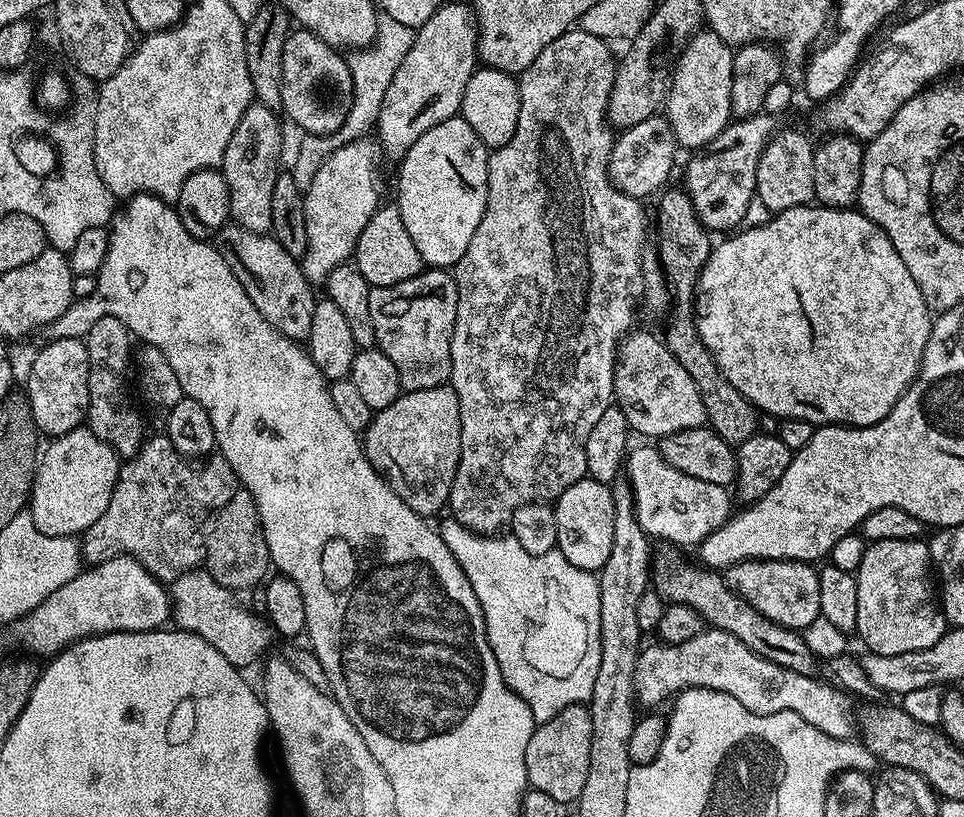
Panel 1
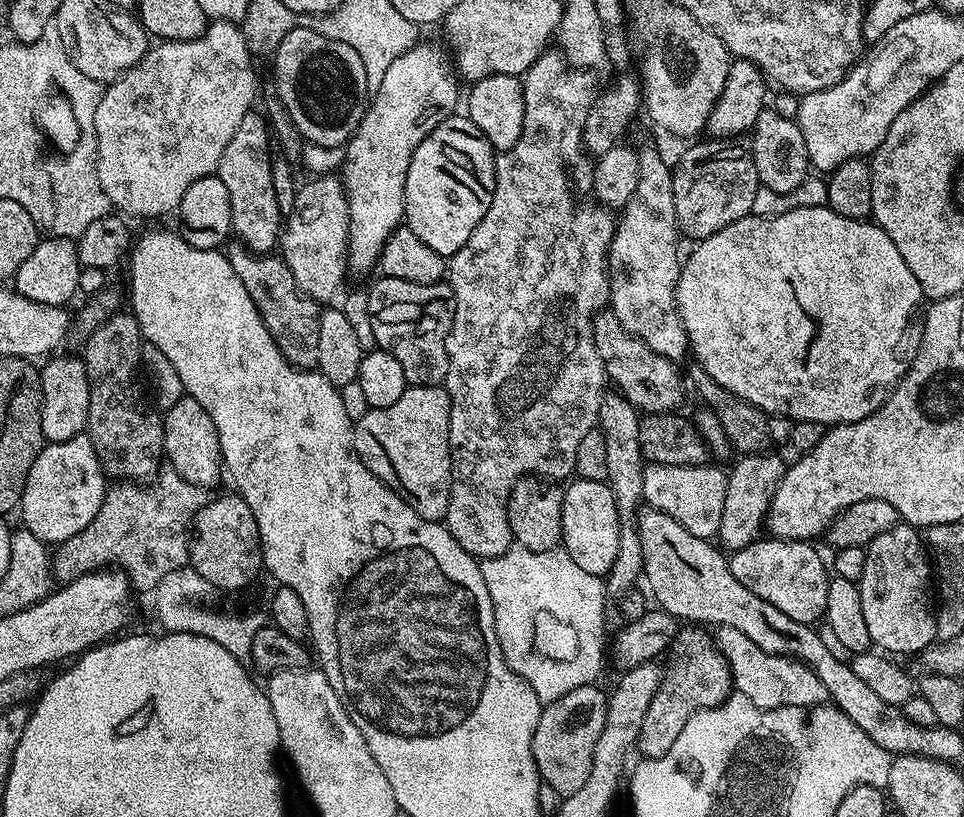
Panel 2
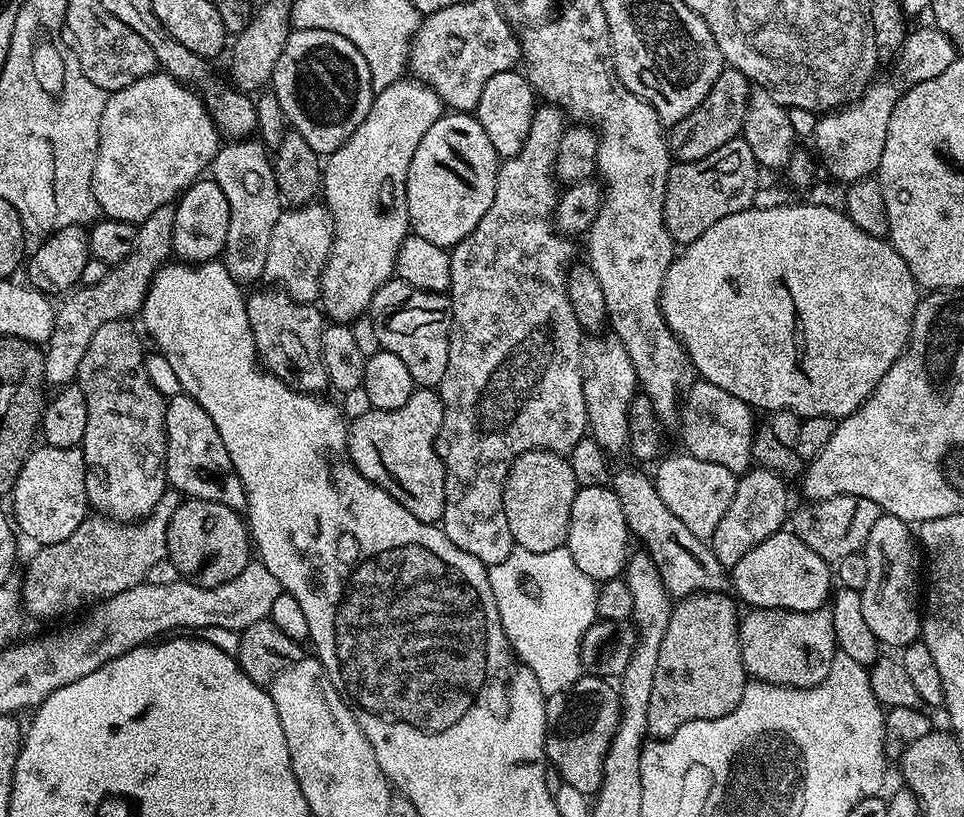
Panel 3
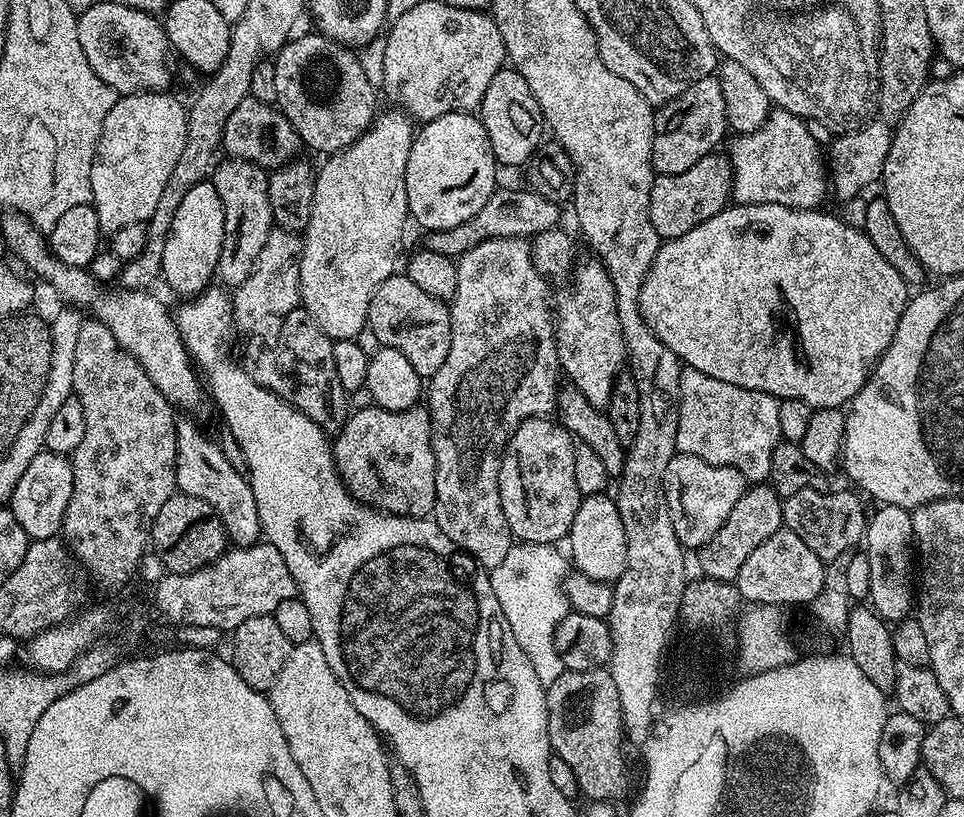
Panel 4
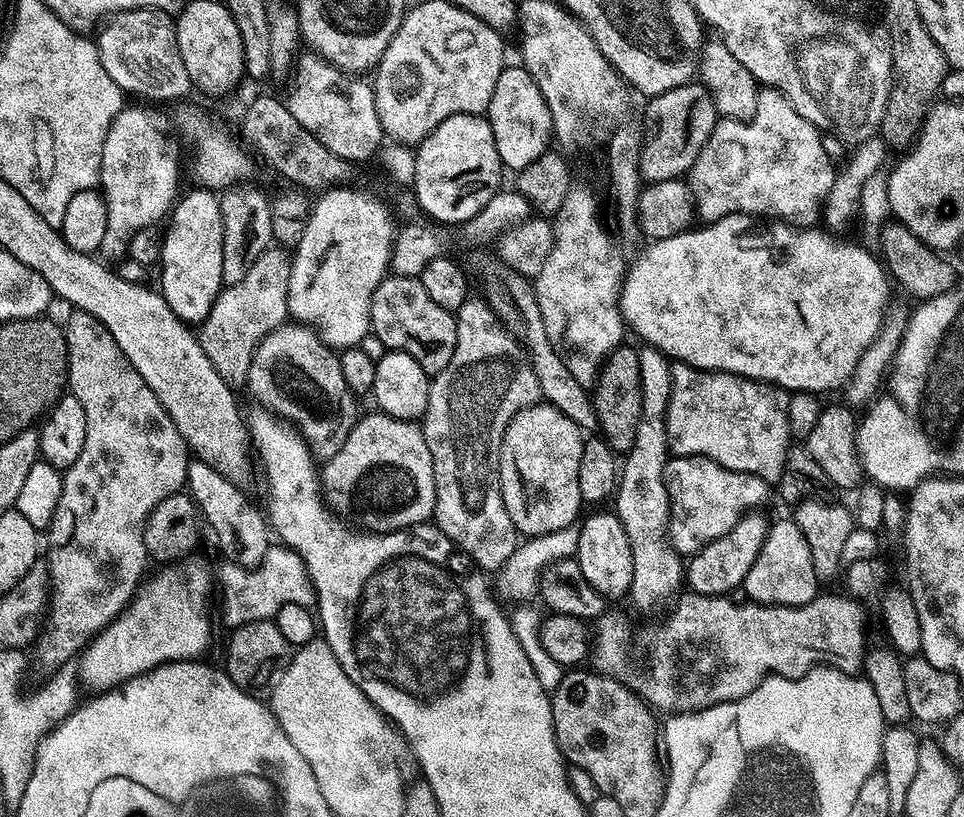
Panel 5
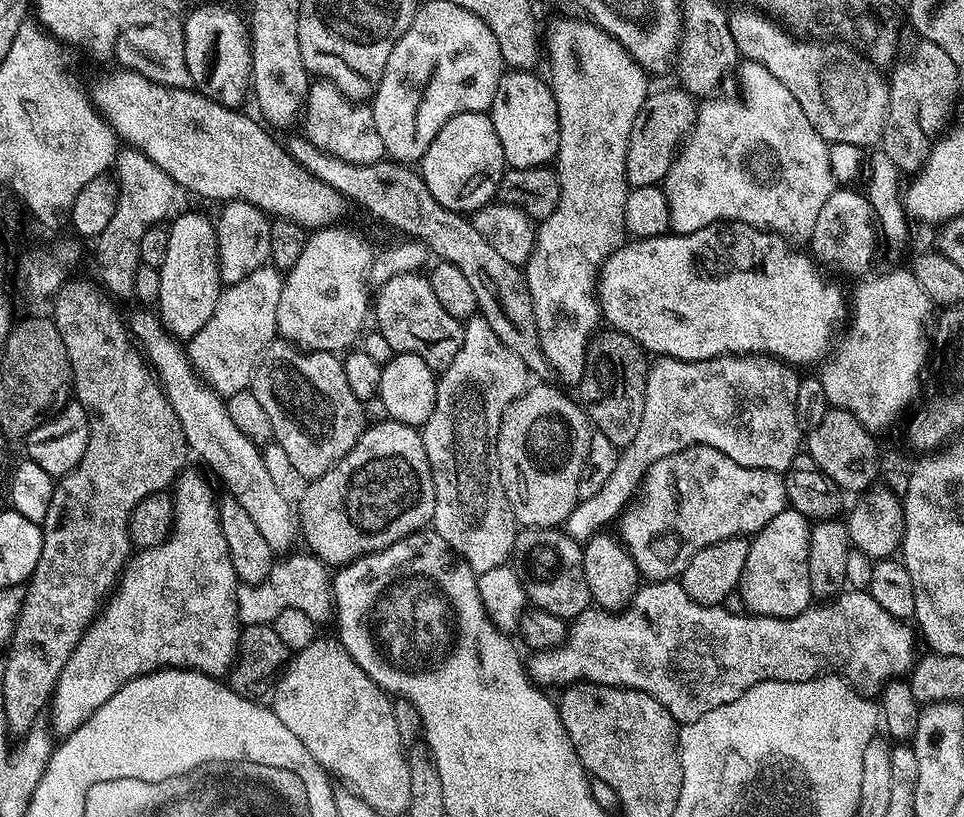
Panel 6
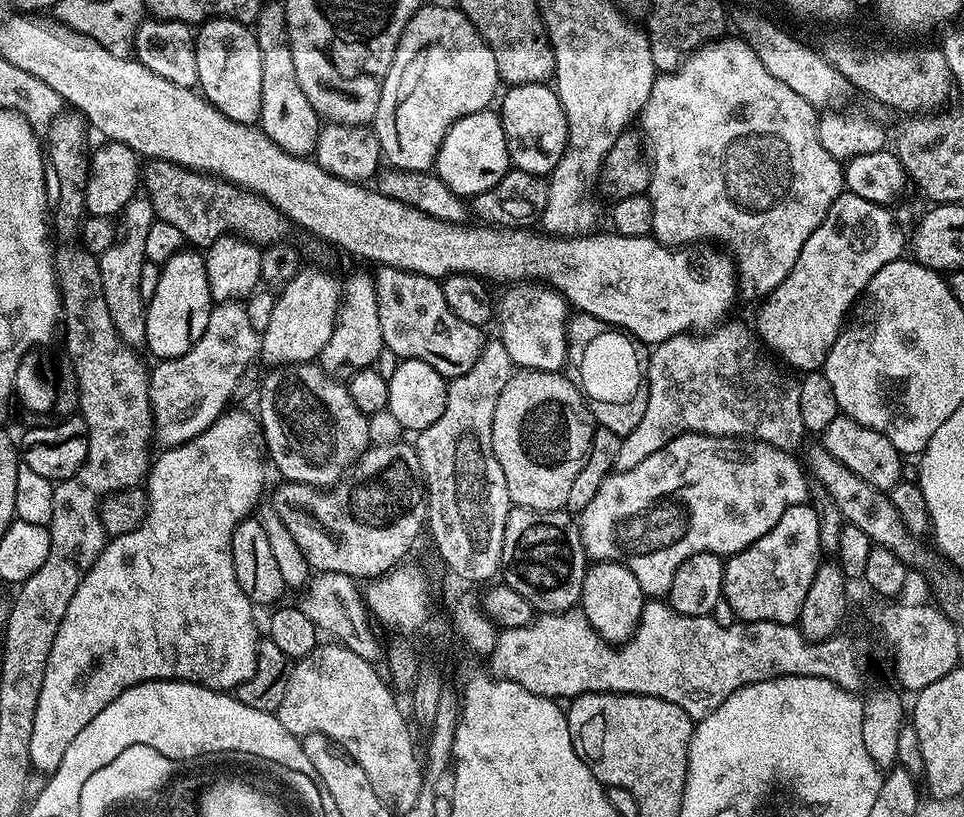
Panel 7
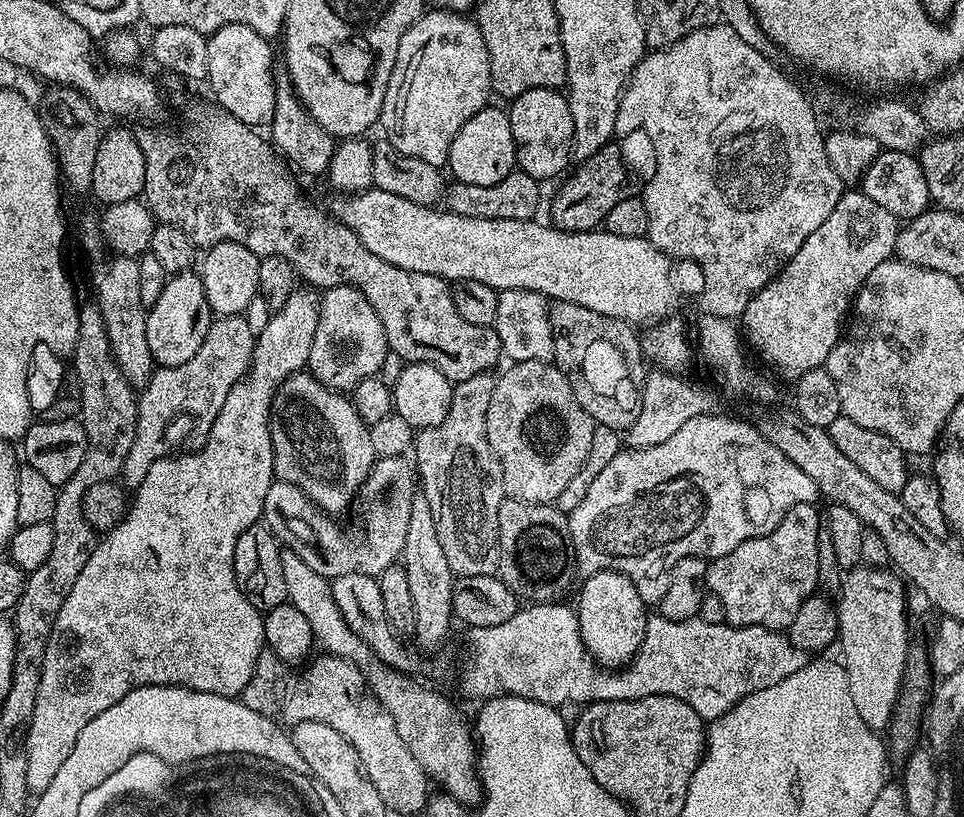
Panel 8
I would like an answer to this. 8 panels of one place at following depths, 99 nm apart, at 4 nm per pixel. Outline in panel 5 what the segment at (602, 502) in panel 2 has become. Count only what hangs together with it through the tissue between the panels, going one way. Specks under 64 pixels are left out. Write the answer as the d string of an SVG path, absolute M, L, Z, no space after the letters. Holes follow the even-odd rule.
M596 510L593 516L585 515L582 523L579 525L576 533L576 554L574 559L578 562L578 566L585 576L586 582L590 582L590 586L594 586L594 590L599 596L607 598L609 601L616 600L619 596L627 597L632 590L634 582L634 554L630 554L630 538L626 538L626 530L622 526L622 522L616 517L615 511L600 512L604 510Z

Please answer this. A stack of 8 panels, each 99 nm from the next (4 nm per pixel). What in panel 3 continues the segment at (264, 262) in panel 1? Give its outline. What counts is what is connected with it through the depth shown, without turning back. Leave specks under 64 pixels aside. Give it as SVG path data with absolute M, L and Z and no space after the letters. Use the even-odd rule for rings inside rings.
M264 286L268 288L257 287L256 293L249 295L247 297L246 303L248 305L248 317L250 318L250 330L252 331L252 337L254 338L254 346L256 347L256 354L259 363L270 373L272 376L277 376L283 384L288 384L295 392L306 392L309 394L320 394L323 393L323 388L327 389L329 387L328 374L326 372L326 362L322 362L322 346L320 345L320 339L324 333L324 326L326 323L326 316L323 311L316 304L303 304L298 302L294 298L290 298L288 293L281 290L276 286Z

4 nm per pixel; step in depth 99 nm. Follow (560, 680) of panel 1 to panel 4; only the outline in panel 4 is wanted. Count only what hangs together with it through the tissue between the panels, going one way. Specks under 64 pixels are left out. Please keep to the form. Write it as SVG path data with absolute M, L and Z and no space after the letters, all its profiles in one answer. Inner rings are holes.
M516 542L506 558L502 558L502 562L498 562L498 566L490 572L492 589L498 598L498 606L502 606L502 615L518 641L518 646L526 650L526 658L530 658L530 666L534 666L534 674L538 674L541 684L545 686L552 684L554 678L566 670L554 646L558 622L562 622L570 611L566 591L570 560L560 550L551 544Z

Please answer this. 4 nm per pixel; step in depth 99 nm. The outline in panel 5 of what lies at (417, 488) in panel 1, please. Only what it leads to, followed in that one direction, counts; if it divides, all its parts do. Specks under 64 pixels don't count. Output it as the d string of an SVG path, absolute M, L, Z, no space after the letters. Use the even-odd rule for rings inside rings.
M381 411L364 414L357 419L342 450L323 461L319 477L322 500L332 516L368 534L413 528L415 524L431 521L436 510L434 462L430 458L430 446L426 446L423 427L410 420L386 416Z

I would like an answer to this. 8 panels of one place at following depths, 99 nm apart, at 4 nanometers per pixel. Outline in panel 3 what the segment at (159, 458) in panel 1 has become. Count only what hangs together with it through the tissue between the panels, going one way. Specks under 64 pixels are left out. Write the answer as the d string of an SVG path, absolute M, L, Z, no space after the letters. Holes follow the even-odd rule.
M165 491L156 509L143 520L135 522L89 514L70 538L37 547L22 575L20 603L23 611L40 620L48 620L82 604L108 600L114 594L122 594L122 590L145 583L153 565L162 562L168 555L168 523L181 502L175 491Z

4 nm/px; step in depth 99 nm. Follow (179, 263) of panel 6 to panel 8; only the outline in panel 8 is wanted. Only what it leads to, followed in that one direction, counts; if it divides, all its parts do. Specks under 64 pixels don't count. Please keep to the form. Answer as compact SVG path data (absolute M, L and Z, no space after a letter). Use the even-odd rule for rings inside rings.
M192 270L169 275L162 286L162 294L158 294L158 302L154 302L154 306L148 309L146 318L146 343L150 346L153 361L161 368L169 368L182 366L182 362L194 358L213 319L214 313L206 302L200 275Z

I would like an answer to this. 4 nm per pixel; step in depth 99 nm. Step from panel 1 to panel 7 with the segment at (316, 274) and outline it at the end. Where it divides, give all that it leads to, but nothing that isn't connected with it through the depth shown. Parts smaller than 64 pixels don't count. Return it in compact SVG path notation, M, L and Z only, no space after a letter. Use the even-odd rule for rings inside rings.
M220 302L213 307L210 322L202 330L202 338L178 358L156 360L151 365L148 381L150 382L150 400L154 415L154 426L158 436L164 442L180 442L190 436L206 431L217 418L225 415L228 399L236 392L240 379L248 372L248 367L260 356L261 333L252 325L252 316L240 302Z

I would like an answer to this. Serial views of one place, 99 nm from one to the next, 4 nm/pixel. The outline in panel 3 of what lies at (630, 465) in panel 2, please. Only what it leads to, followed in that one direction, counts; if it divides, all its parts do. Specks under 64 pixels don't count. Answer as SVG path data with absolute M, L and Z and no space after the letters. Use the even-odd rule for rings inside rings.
M605 335L605 340L592 338L586 344L586 371L584 373L584 397L588 415L588 432L605 452L624 452L628 446L628 411L630 402L638 394L638 385L630 354L615 336Z

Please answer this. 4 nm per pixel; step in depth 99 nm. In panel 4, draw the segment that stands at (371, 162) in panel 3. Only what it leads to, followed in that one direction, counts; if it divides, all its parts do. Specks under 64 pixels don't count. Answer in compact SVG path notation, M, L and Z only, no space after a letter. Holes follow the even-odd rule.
M399 110L391 111L381 111L373 120L371 128L354 141L350 147L342 149L341 152L331 153L325 159L328 161L321 168L318 168L314 176L312 199L310 201L312 213L310 214L308 227L302 233L302 247L300 250L300 303L303 311L312 315L314 322L318 322L318 326L333 342L337 340L354 340L357 334L366 327L372 295L378 290L378 286L382 286L382 282L386 282L386 278L390 278L397 271L396 259L399 258L400 247L404 244L404 223L409 223L410 220L408 199L406 198L406 162L412 145L414 124L405 113Z

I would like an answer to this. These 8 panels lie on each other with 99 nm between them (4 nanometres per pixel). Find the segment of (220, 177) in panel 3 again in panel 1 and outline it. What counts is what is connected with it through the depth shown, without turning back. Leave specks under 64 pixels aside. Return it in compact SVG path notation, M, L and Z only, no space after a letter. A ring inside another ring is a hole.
M262 103L250 105L246 114L242 114L242 122L238 122L238 130L234 130L230 138L230 146L226 146L222 165L224 181L230 190L231 219L246 230L265 234L272 231L274 186L282 171L280 155L284 152L284 132L279 119L281 117L273 109Z

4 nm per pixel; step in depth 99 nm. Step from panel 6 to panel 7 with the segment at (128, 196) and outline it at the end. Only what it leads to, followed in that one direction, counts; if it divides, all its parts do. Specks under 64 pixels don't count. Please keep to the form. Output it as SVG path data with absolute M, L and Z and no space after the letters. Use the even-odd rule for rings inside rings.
M135 195L118 217L119 232L115 242L98 257L102 270L102 291L106 294L106 306L110 310L110 318L114 321L114 328L118 330L122 339L133 346L143 345L146 334L148 305L142 298L142 266L146 263L146 233L149 232L150 226L156 220L156 212L153 210L147 195Z

